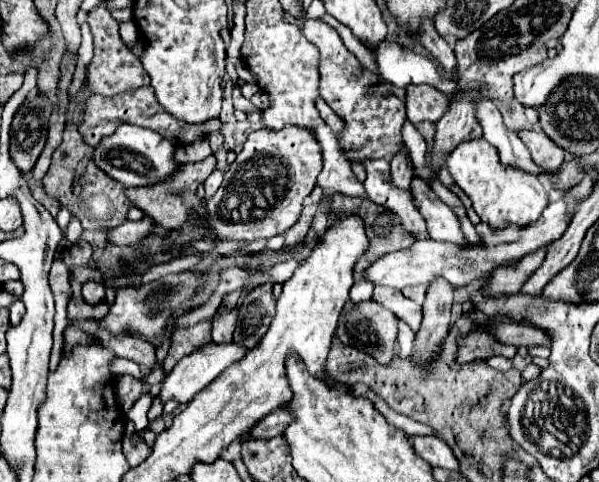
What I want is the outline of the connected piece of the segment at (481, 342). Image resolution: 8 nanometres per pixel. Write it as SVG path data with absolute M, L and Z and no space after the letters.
M484 328L472 330L468 336L458 340L458 344L460 344L460 352L458 352L460 362L472 362L472 360L480 360L480 358L498 356L498 354L512 360L516 354L516 346L498 344L496 340L492 340L490 332L486 332Z

